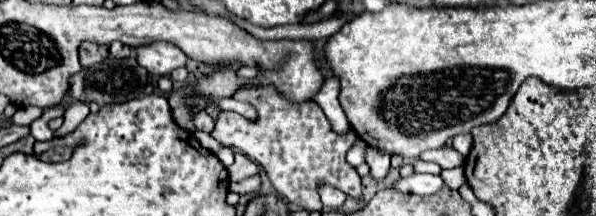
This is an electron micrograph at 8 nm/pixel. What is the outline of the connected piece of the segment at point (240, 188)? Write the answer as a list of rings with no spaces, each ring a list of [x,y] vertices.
[[[253,176],[247,178],[241,182],[230,182],[229,191],[236,192],[238,194],[252,194],[251,191],[255,192],[255,190],[260,190],[258,187],[260,186],[261,180],[259,176]]]

